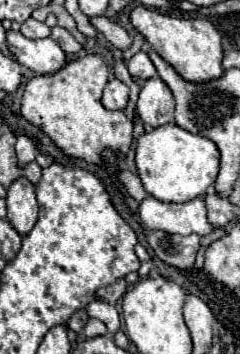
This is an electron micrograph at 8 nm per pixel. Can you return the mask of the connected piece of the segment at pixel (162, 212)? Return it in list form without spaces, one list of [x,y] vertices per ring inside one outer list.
[[[147,196],[139,204],[135,216],[145,226],[145,230],[163,230],[167,234],[205,236],[213,230],[213,226],[209,226],[209,220],[207,220],[203,198],[193,198],[183,204],[167,204],[167,202],[155,200],[153,196]]]

